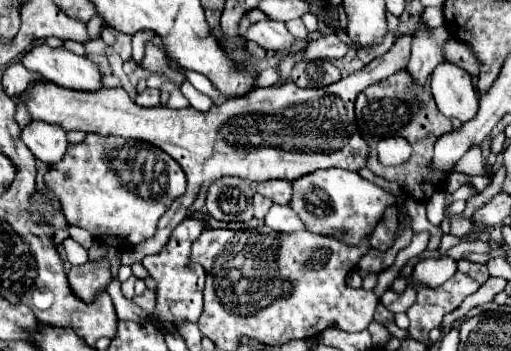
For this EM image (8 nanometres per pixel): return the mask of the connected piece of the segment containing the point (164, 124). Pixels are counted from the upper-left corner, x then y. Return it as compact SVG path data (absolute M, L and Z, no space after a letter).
M412 35L398 37L390 51L372 59L368 65L364 65L364 69L340 79L334 85L320 89L300 89L292 81L286 81L266 89L252 89L248 95L234 97L224 105L212 105L208 111L196 111L192 107L180 111L168 107L146 109L130 101L124 87L70 91L48 81L34 81L22 95L16 97L16 101L26 103L32 119L60 125L66 131L78 129L86 133L142 139L164 149L180 163L188 179L188 191L172 201L168 211L162 215L152 239L128 247L122 253L122 265L132 265L146 255L158 253L166 245L170 231L186 219L188 207L204 183L214 183L226 175L236 175L252 183L266 179L294 181L316 169L340 167L358 171L364 167L368 145L356 127L354 101L368 85L374 85L406 69L410 59L410 43Z

